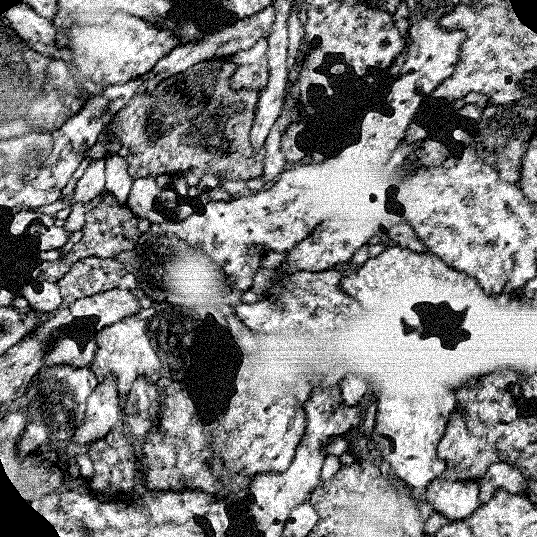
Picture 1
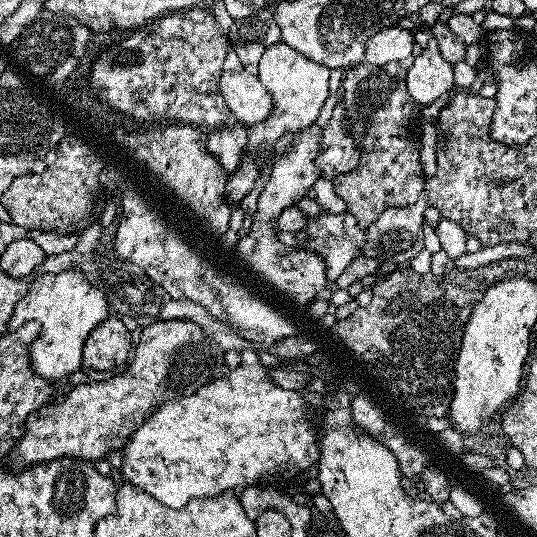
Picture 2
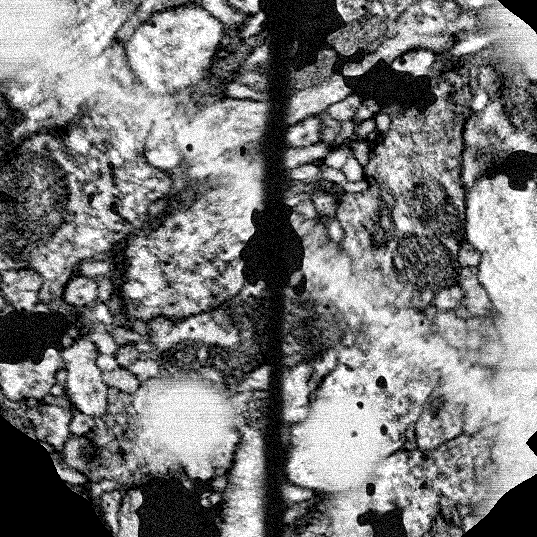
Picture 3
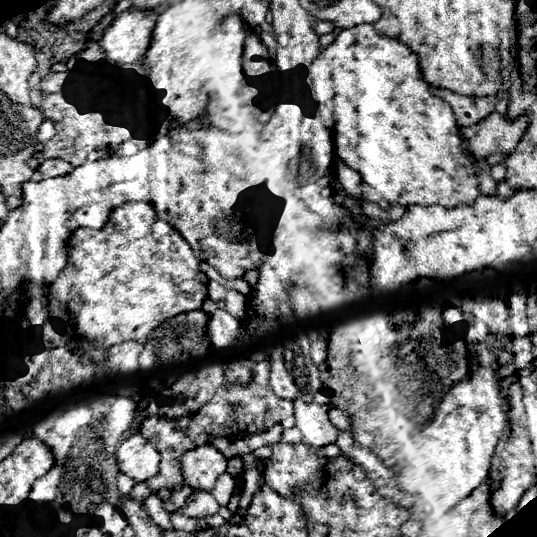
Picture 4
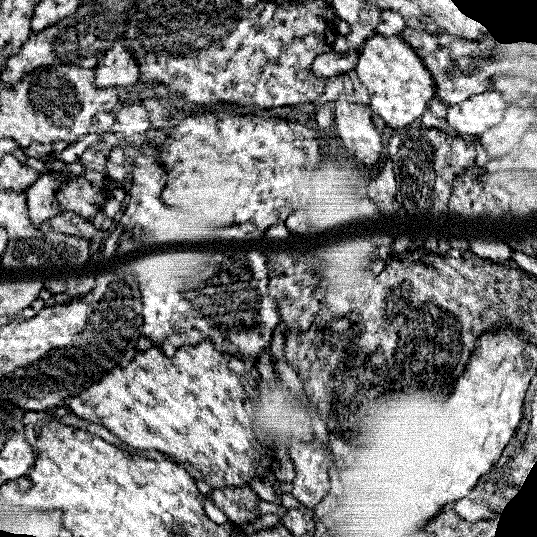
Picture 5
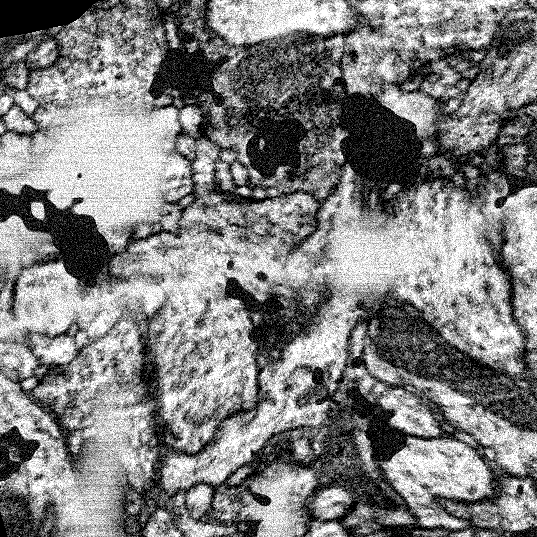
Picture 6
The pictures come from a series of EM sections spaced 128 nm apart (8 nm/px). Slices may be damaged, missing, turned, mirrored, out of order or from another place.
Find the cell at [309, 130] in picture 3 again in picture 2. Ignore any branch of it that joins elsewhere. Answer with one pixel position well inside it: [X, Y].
[336, 236]

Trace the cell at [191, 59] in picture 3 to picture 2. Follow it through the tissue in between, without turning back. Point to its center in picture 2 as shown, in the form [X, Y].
[301, 87]

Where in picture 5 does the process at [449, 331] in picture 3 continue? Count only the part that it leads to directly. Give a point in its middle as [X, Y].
[325, 511]

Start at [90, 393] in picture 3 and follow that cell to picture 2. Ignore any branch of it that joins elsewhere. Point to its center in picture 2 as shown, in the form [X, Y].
[21, 257]

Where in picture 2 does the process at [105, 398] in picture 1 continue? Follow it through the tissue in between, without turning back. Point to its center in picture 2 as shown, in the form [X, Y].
[246, 96]

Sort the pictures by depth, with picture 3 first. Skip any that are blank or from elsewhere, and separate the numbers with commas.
3, 5, 6, 2, 4, 1

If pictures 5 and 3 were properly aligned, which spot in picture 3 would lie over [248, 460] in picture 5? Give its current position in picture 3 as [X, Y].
[412, 400]

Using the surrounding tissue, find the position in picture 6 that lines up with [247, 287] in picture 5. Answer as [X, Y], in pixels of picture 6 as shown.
[306, 252]

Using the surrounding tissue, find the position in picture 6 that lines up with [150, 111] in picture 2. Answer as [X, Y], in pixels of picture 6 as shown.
[133, 412]

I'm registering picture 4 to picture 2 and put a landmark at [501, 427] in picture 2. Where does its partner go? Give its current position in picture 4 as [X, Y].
[528, 382]

